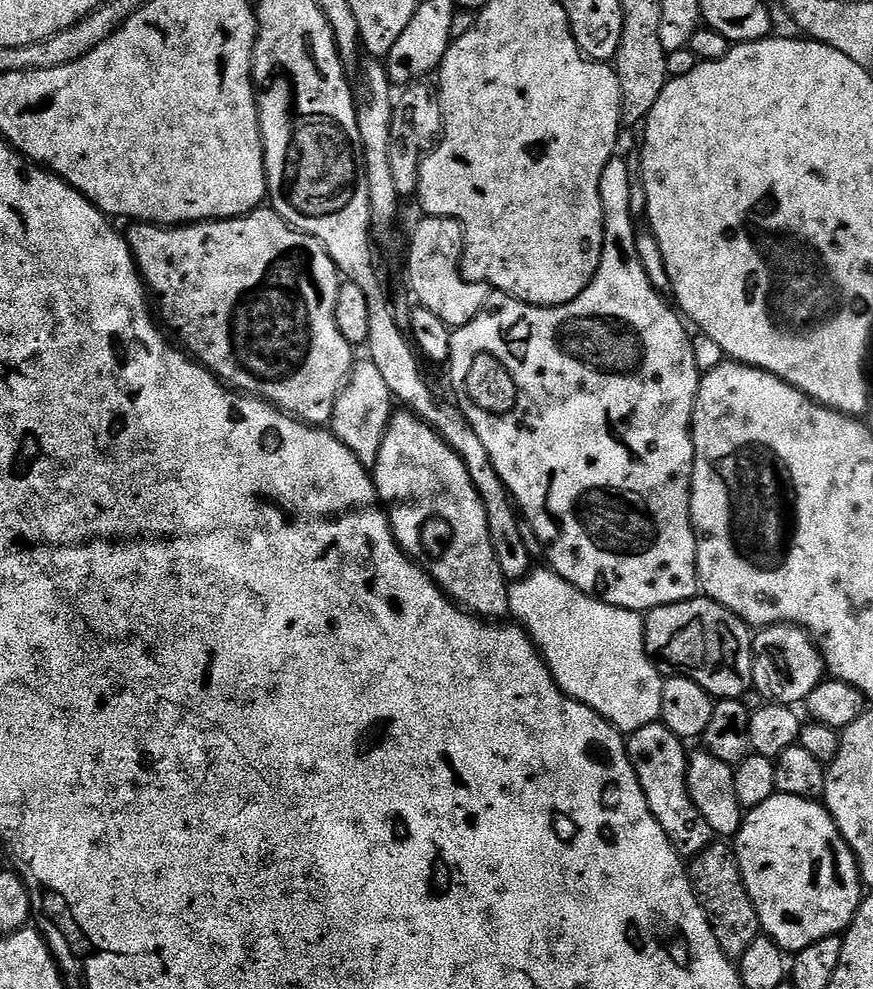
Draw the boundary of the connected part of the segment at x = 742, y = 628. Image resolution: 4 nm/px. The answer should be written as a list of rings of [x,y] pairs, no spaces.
[[[697,598],[653,608],[644,616],[644,645],[661,676],[685,676],[716,700],[739,700],[752,688],[752,637],[749,625],[718,602]]]

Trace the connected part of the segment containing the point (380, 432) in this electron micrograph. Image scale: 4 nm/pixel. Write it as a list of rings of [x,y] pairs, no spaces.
[[[357,359],[353,363],[352,373],[336,396],[330,431],[346,446],[346,450],[353,452],[365,466],[372,466],[376,463],[376,455],[382,446],[382,438],[386,434],[386,426],[393,411],[394,397],[390,386],[386,386],[385,380],[382,379],[378,366],[374,366],[370,359]]]

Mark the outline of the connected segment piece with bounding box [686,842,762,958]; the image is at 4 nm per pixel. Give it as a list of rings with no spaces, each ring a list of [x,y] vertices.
[[[727,843],[709,844],[706,850],[691,857],[686,871],[688,880],[692,883],[692,893],[698,898],[714,930],[714,938],[718,938],[718,946],[722,946],[722,950],[730,958],[738,958],[749,948],[750,942],[754,942],[756,937],[761,935],[762,929],[754,902],[744,885],[735,851],[724,844]]]

